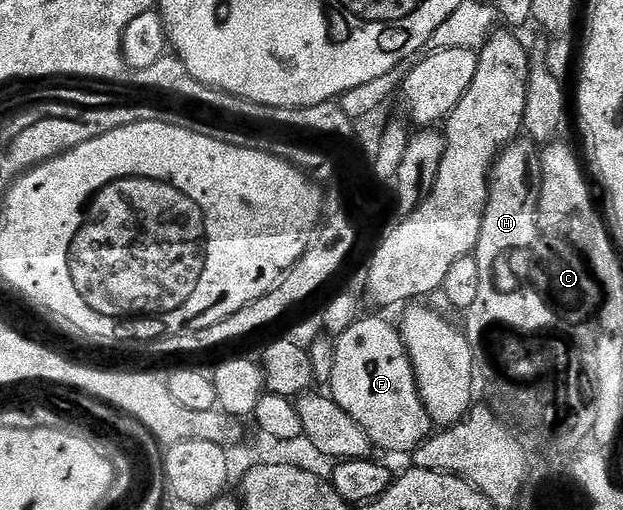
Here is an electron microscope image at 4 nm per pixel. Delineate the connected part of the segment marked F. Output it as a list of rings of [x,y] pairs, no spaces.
[[[359,317],[358,321],[348,328],[334,342],[336,364],[332,364],[332,376],[328,383],[329,397],[334,399],[352,420],[360,426],[368,436],[371,447],[391,450],[394,454],[413,452],[432,434],[432,423],[426,405],[418,391],[418,382],[414,378],[414,369],[410,357],[406,354],[406,345],[402,339],[399,327],[382,318]]]

